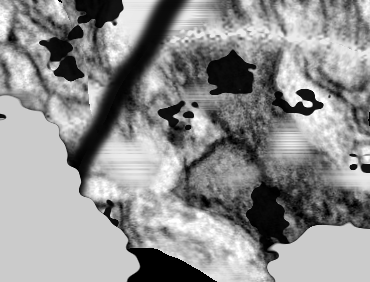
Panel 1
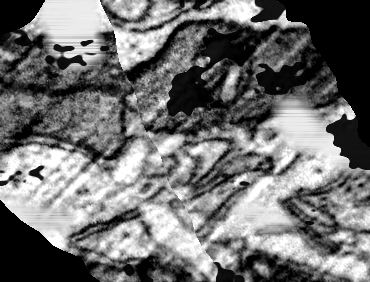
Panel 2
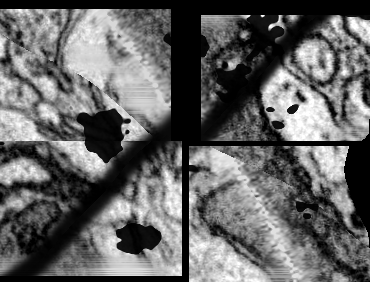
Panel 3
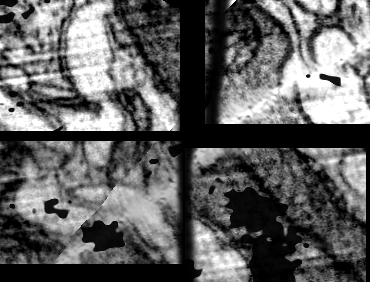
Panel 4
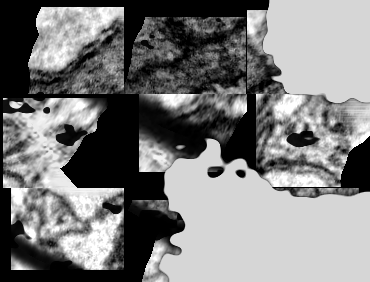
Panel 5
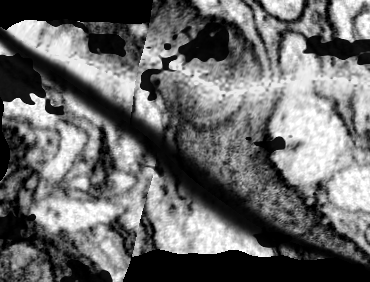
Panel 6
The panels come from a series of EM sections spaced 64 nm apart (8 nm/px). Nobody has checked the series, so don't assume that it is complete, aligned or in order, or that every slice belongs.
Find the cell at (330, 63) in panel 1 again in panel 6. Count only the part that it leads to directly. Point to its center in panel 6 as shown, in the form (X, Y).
(296, 56)

